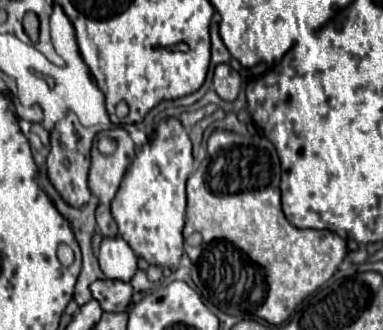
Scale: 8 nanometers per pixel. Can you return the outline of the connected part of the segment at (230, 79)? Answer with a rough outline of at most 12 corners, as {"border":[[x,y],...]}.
{"border":[[228,64],[214,68],[214,90],[236,100],[242,76]]}

